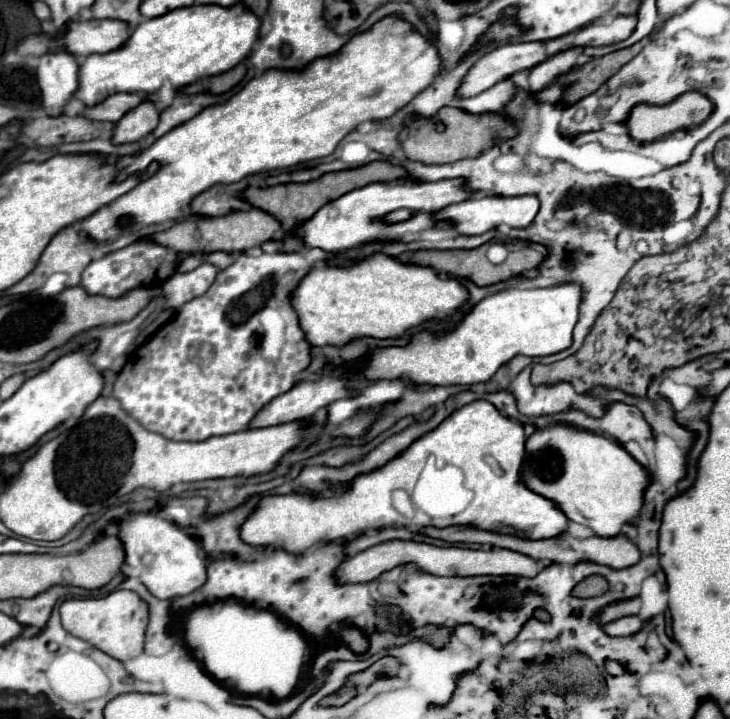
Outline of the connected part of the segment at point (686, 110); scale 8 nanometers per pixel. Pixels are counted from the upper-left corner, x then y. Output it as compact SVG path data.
M691 91L691 93L685 93L681 95L679 99L675 99L673 103L669 105L637 105L633 107L631 111L631 117L627 119L627 129L629 129L629 135L635 139L635 141L641 141L641 143L651 143L651 141L657 141L661 137L667 137L667 135L673 135L675 131L679 129L687 129L687 127L695 127L695 125L701 125L713 111L713 103L699 91Z

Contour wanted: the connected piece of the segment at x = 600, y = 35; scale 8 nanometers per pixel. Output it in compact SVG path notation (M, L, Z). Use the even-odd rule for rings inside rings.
M619 15L617 19L599 19L559 39L559 51L571 47L605 47L631 37L637 27L637 15Z

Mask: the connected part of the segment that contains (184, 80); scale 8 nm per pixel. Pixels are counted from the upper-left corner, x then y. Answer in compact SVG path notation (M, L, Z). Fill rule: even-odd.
M237 3L233 11L225 11L223 7L185 7L177 11L169 11L169 15L163 15L161 19L147 19L143 21L125 47L105 53L105 55L87 55L87 59L79 67L79 89L75 91L75 99L79 99L87 107L95 107L103 103L109 95L115 93L155 93L165 83L169 83L173 89L183 89L203 77L221 75L229 69L233 69L239 61L243 61L255 41L259 39L259 17L255 17L247 7Z

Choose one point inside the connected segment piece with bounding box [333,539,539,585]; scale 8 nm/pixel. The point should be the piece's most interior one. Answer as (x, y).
(366, 566)

